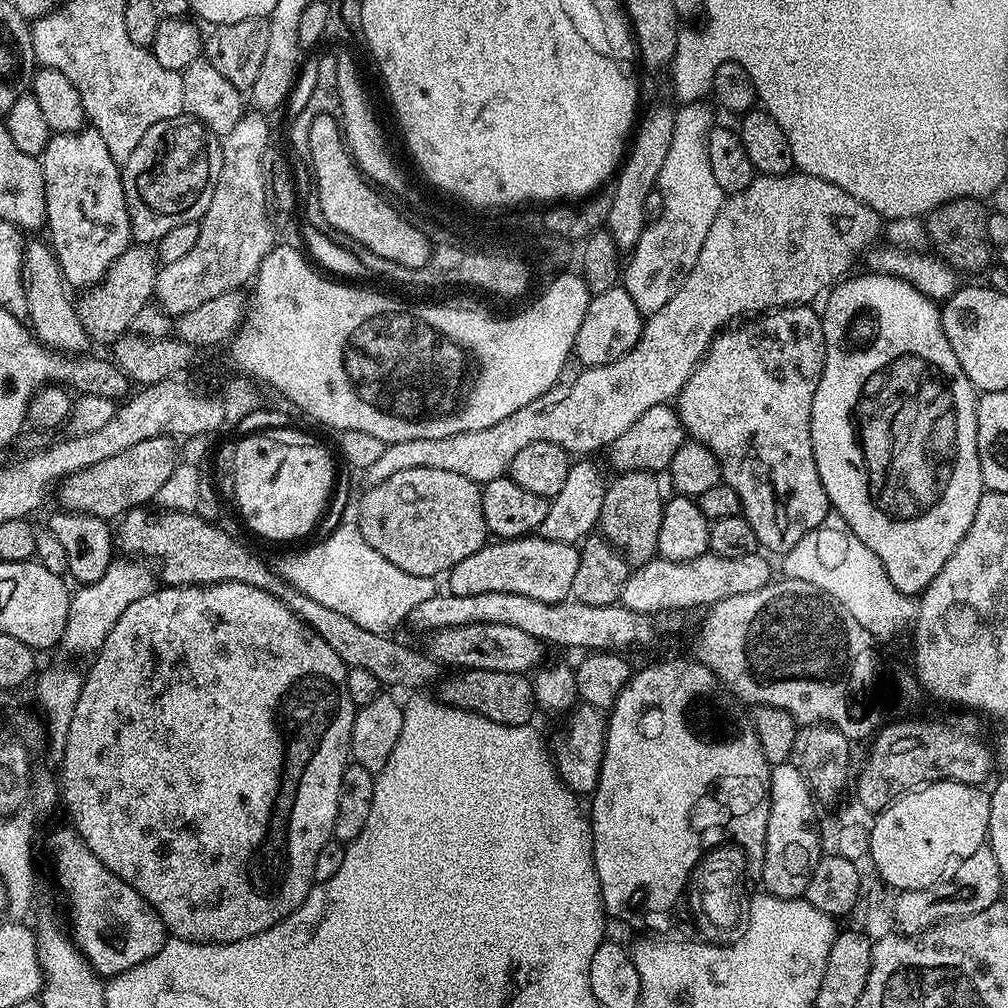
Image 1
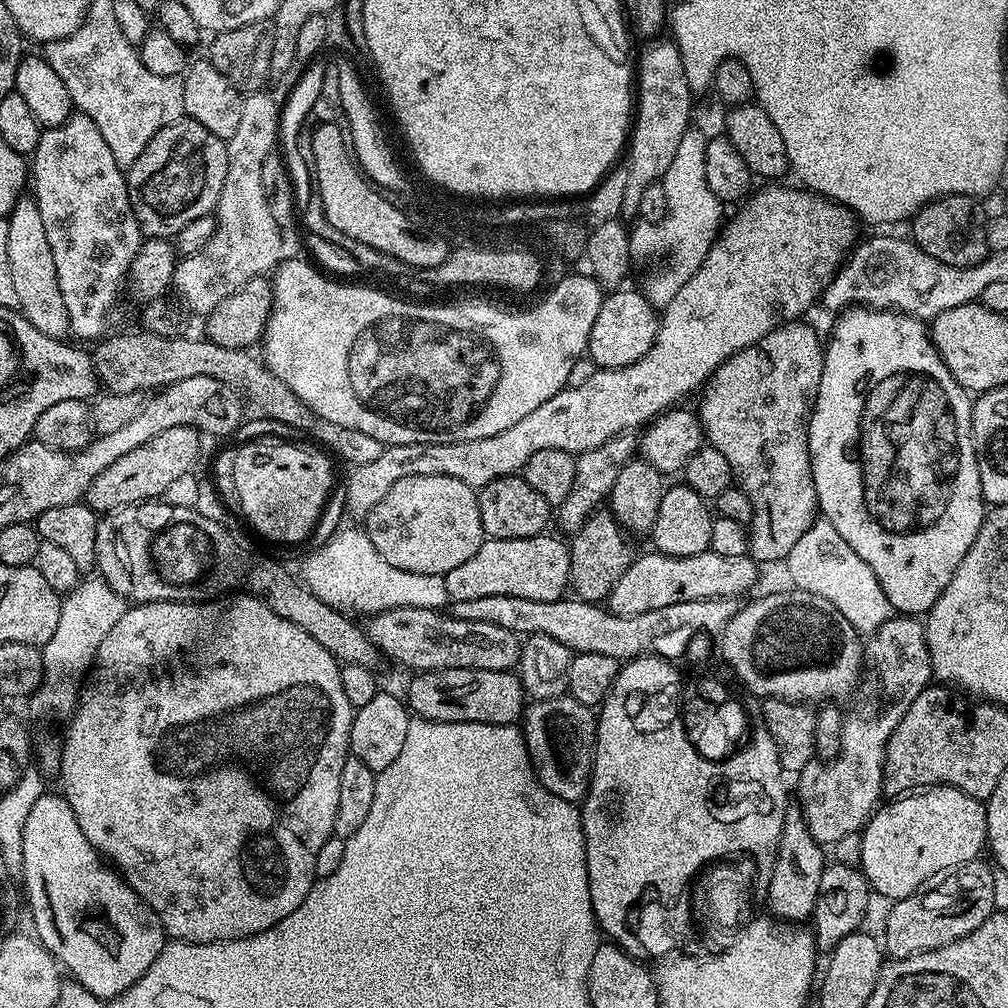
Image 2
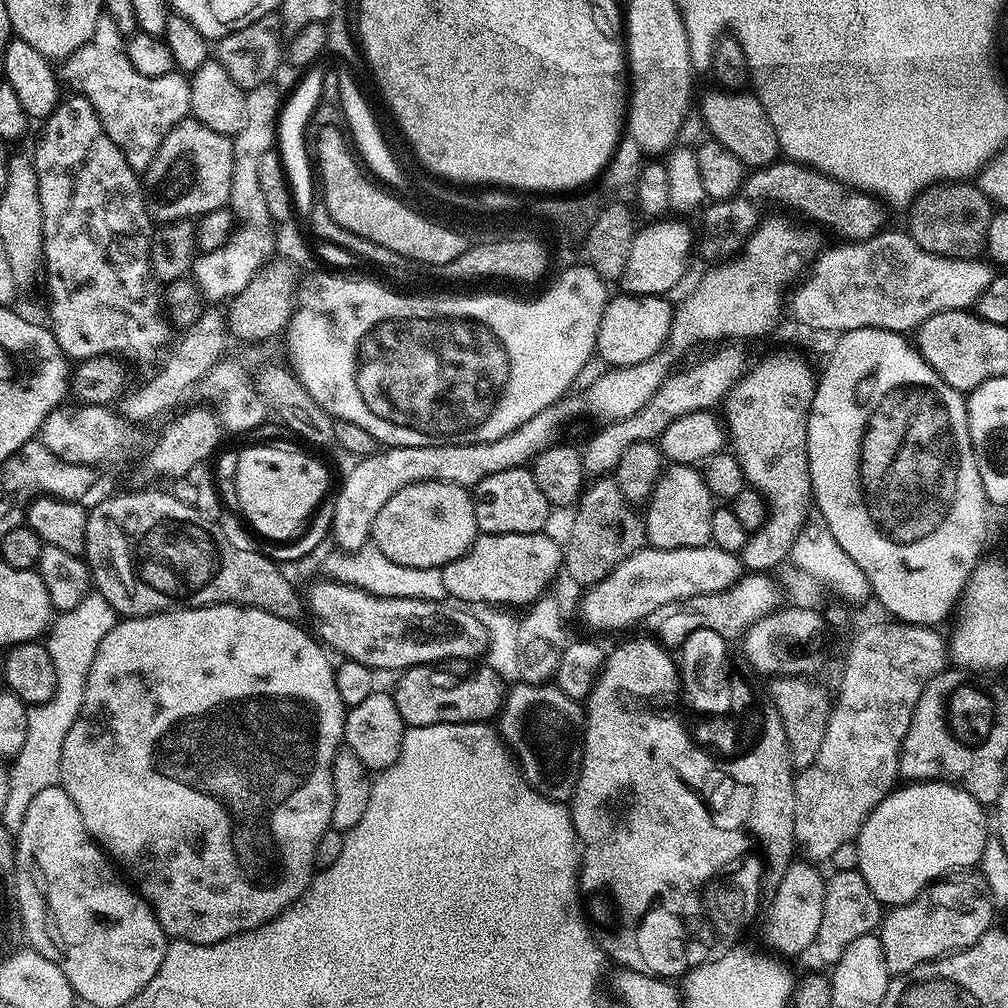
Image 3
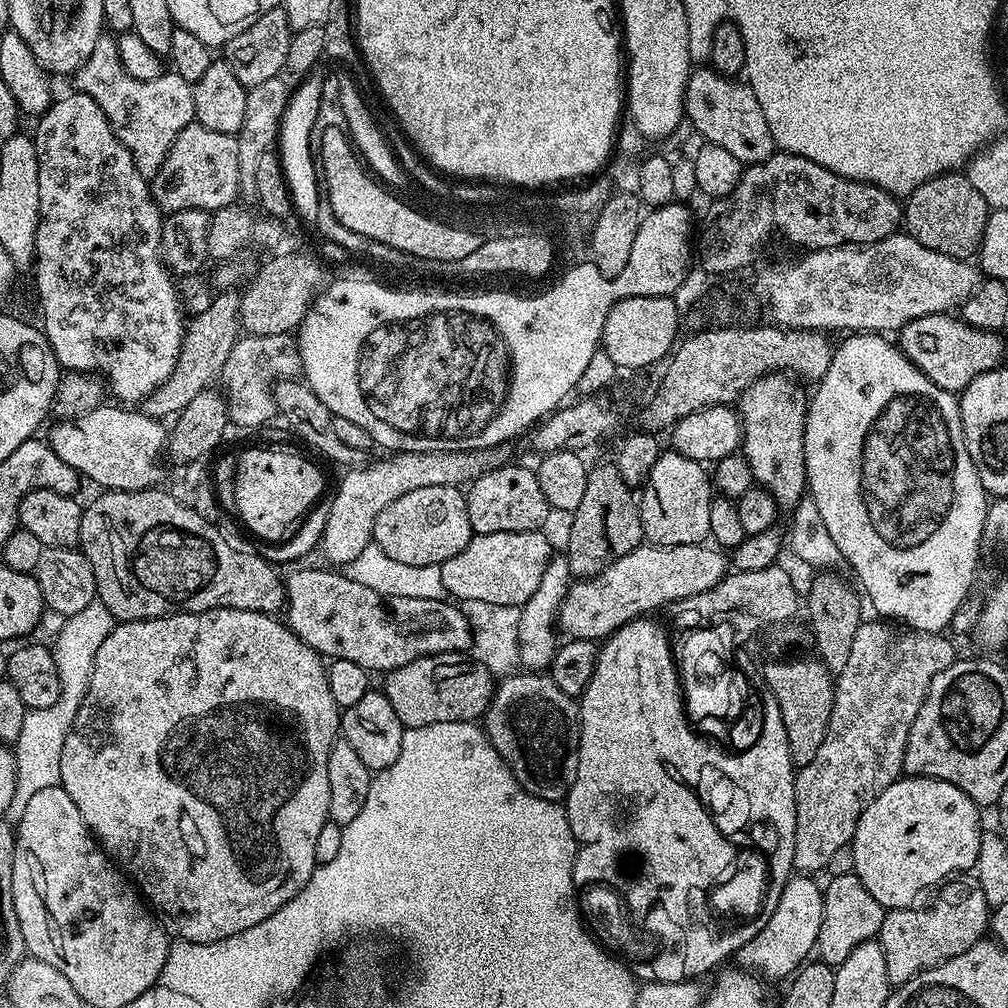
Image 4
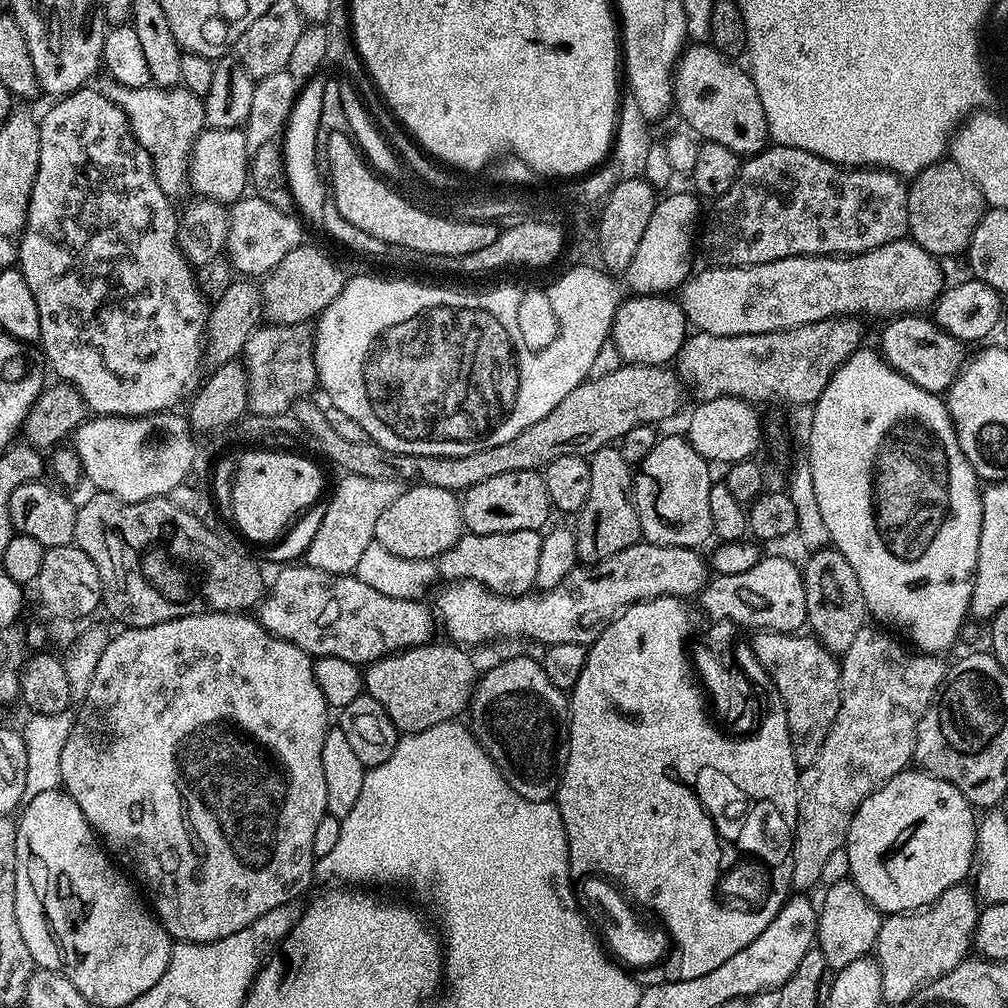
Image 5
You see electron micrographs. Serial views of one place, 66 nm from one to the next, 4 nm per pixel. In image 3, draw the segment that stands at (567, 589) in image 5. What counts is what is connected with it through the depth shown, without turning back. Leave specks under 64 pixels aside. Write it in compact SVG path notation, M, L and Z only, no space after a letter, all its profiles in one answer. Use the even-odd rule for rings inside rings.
M645 546L626 562L622 562L602 582L591 585L580 604L585 620L596 628L614 632L618 628L639 625L658 606L694 598L698 594L714 594L734 586L745 575L743 559L737 553L715 546L666 550Z

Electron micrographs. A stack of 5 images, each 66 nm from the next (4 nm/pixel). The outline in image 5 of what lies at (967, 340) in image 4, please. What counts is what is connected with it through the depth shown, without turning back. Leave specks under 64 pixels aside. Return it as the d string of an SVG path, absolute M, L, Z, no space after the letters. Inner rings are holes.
M924 314L897 316L889 319L885 324L888 325L885 326L884 333L880 336L878 351L884 357L886 363L891 368L897 368L906 378L910 378L910 382L922 386L922 390L930 390L937 394L947 393L948 387L956 381L956 375L960 373L961 368L966 363L966 355L964 356L965 345L958 338L954 338L937 321Z

